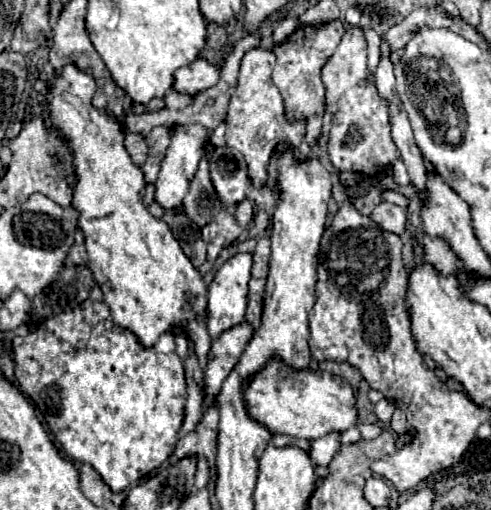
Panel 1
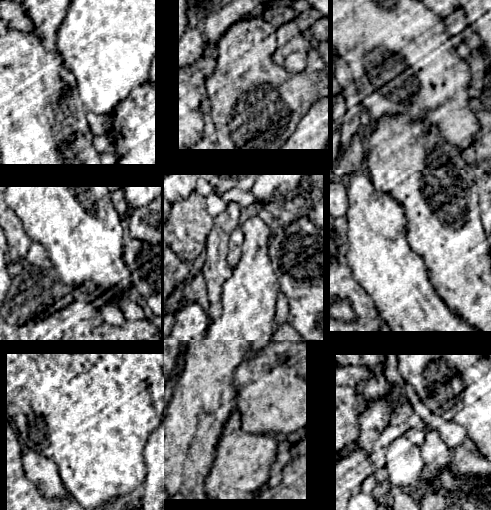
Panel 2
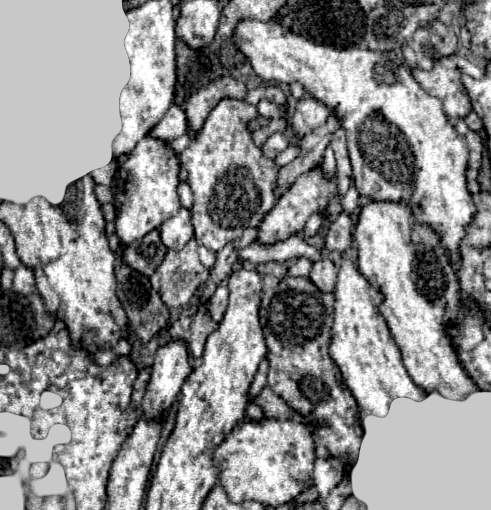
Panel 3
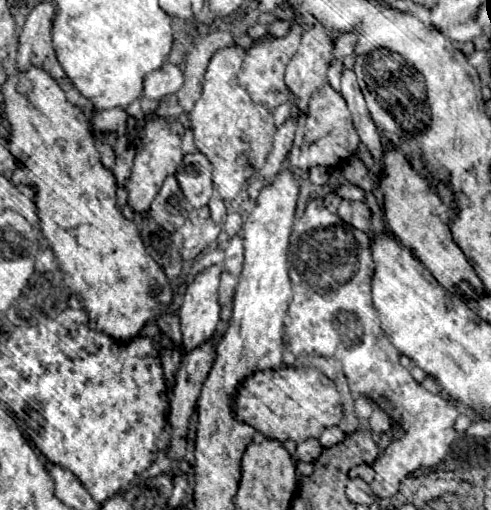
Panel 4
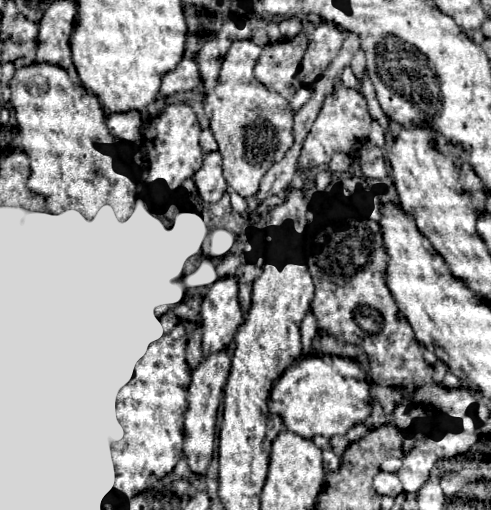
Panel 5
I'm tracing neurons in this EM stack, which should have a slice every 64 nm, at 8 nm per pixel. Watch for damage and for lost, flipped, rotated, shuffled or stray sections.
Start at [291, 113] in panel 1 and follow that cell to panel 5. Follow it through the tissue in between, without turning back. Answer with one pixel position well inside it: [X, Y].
[279, 69]

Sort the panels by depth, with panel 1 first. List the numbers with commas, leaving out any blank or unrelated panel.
1, 4, 5, 3, 2

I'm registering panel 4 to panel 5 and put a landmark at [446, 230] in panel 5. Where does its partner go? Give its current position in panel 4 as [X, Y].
[427, 242]

